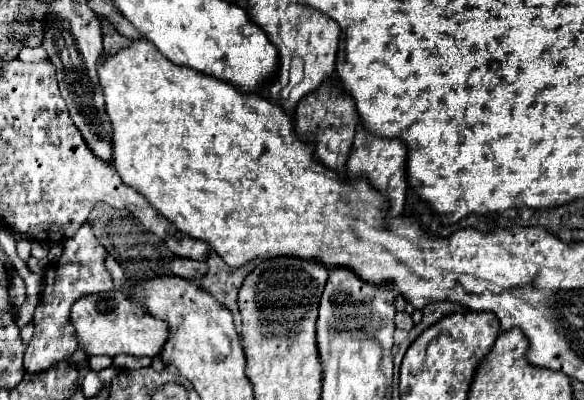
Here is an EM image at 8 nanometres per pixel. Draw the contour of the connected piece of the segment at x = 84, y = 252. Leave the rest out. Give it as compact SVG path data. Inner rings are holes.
M85 221L77 229L77 233L63 243L61 259L55 265L51 265L49 269L45 269L45 289L43 289L41 301L39 301L39 305L35 309L35 317L33 317L35 335L33 335L31 343L27 345L27 351L23 357L25 371L29 371L29 373L47 371L55 363L69 359L73 355L77 345L75 345L75 333L71 333L69 309L79 297L83 297L87 293L99 293L99 291L113 289L113 279L103 263L105 257L107 257L107 251L93 235L93 225L89 221Z

